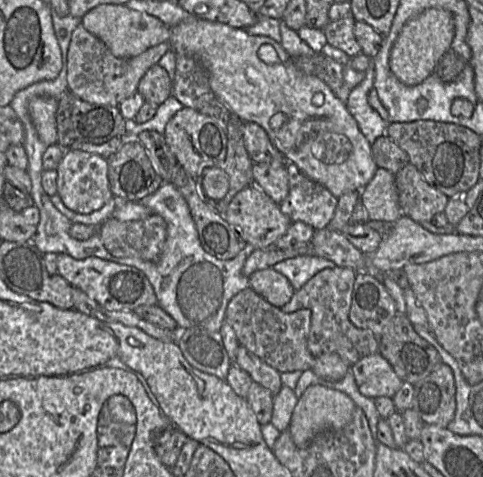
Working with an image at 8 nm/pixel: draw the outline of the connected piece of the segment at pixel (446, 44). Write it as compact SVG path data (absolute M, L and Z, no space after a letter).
M431 8L411 18L393 43L389 66L395 77L407 86L415 86L431 75L440 58L451 48L455 35L454 18L442 8Z

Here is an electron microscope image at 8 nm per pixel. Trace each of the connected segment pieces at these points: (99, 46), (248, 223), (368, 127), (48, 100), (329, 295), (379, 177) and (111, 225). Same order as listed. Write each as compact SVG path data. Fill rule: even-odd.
M80 24L71 34L67 53L68 90L85 102L118 107L137 92L144 74L151 66L158 64L161 57L170 50L169 43L161 43L135 57L119 58Z
M254 184L238 192L221 214L240 233L249 249L264 249L272 246L293 223L281 212L279 204Z
M371 60L365 78L351 90L345 106L356 120L359 129L372 144L378 137L386 134L390 122L384 121L380 114L370 106L368 93L373 88L374 63Z
M49 96L34 97L29 102L29 113L41 141L50 146L57 143L56 112L58 99Z
M345 267L324 269L295 291L291 300L281 307L284 313L300 309L311 311L307 348L314 358L325 353L336 353L349 365L353 365L361 358L378 352L378 338L371 331L358 328L349 320L356 275L356 271Z
M379 168L362 189L360 202L365 206L368 219L393 224L401 216L395 175Z
M158 214L135 221L111 217L98 227L98 232L111 255L156 262L166 241L167 224Z

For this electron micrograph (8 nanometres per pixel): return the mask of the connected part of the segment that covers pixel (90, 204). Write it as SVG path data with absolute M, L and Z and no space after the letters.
M65 149L57 169L57 195L70 210L89 214L101 209L114 196L108 179L107 158L100 155Z

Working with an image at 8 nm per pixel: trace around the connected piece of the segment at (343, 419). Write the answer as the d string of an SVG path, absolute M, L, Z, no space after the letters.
M322 385L309 386L298 398L291 416L288 430L293 442L304 447L320 433L342 429L352 419L355 407L353 400L344 392Z

